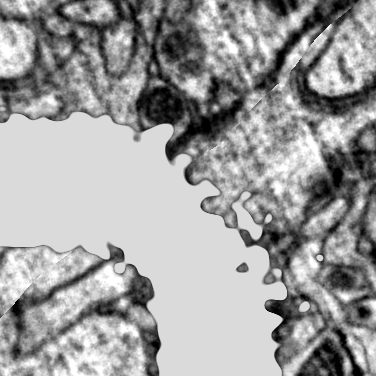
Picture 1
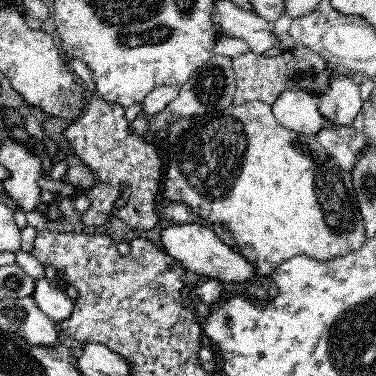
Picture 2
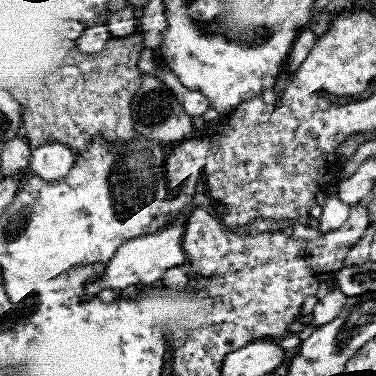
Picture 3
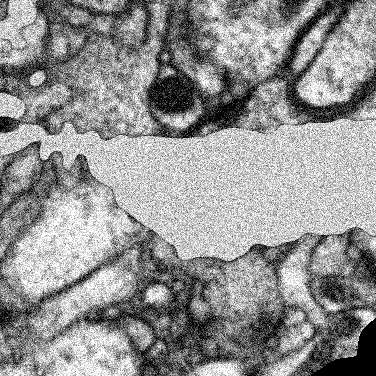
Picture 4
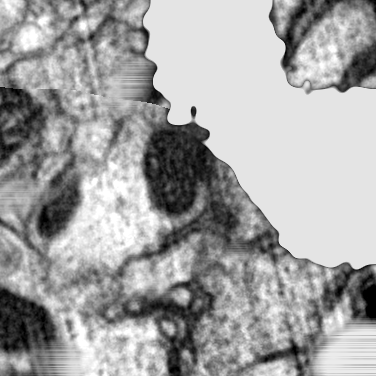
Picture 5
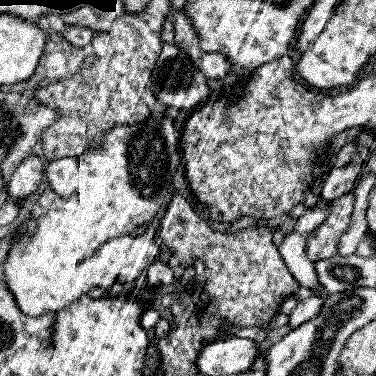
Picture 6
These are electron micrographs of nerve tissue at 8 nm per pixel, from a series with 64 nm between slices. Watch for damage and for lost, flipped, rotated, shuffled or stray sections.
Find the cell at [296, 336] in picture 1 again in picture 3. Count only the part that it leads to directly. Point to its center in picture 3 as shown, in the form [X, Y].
[328, 309]

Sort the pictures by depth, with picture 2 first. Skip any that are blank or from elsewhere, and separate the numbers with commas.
2, 5, 3, 6, 4, 1

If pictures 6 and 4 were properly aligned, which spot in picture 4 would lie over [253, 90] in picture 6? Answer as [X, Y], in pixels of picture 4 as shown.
[251, 110]

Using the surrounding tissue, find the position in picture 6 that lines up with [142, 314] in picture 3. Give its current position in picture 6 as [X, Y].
[127, 308]

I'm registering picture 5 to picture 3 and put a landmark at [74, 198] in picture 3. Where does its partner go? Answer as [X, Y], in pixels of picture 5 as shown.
[112, 189]

